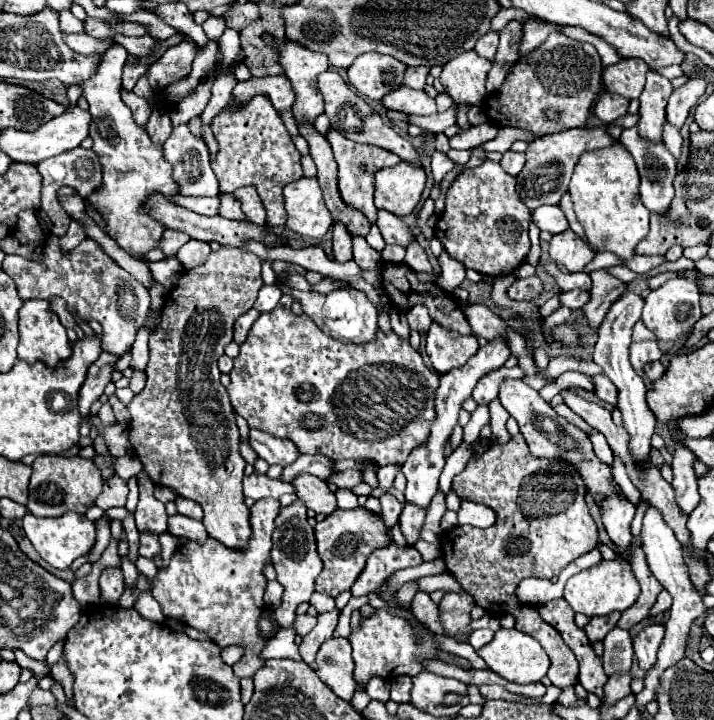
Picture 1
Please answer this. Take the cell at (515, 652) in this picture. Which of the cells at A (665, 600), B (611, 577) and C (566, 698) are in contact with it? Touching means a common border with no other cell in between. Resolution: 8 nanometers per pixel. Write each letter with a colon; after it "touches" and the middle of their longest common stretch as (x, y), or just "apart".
A: apart
B: apart
C: apart

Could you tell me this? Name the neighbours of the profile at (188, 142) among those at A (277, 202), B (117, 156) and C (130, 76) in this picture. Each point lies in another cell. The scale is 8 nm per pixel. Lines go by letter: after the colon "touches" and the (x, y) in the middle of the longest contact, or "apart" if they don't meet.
A: touches (215, 176)
B: touches (171, 169)
C: apart

